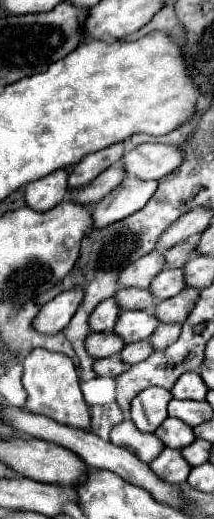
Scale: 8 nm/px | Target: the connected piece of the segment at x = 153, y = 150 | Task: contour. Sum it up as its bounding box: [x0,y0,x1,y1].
[123,144,183,180]

